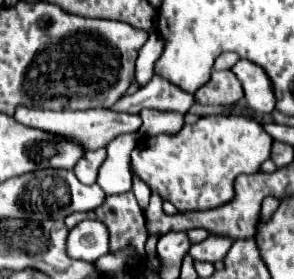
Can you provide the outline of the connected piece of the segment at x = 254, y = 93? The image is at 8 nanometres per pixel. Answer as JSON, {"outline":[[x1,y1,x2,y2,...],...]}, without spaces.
{"outline":[[240,59,232,71,240,77,242,89,244,89,244,99,250,109,266,115,274,111,274,95,272,95,272,85,268,75,264,73,262,67,254,65,248,59]]}

